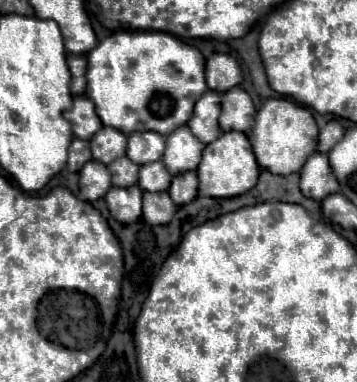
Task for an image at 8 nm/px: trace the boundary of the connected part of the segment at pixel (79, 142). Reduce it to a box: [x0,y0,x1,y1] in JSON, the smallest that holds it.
[68,138,92,172]

